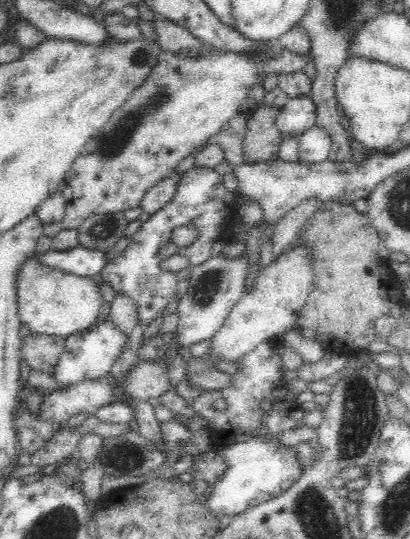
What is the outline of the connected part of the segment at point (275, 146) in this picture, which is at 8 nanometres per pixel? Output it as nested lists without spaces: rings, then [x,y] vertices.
[[[264,103],[250,111],[242,144],[244,160],[249,162],[280,160],[278,153],[284,136],[276,126],[276,117],[280,109],[280,106]]]

